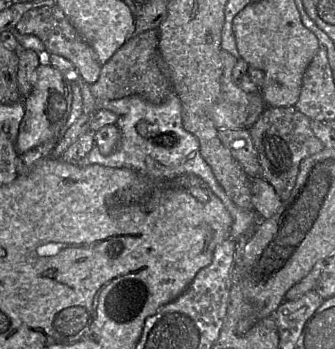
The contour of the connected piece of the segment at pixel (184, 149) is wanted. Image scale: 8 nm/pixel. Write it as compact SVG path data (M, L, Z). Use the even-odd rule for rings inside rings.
M80 81L83 101L83 114L94 114L99 110L109 110L118 115L116 122L121 138L118 149L109 155L103 155L98 146L94 146L77 165L99 164L112 168L127 168L156 179L173 178L185 174L200 177L210 190L217 195L232 217L230 237L236 242L241 235L252 232L260 222L257 213L251 209L237 206L227 196L214 176L212 168L199 152L196 136L186 131L182 124L182 104L173 92L162 104L152 104L138 95L131 95L116 100L98 100L90 90L90 85Z

